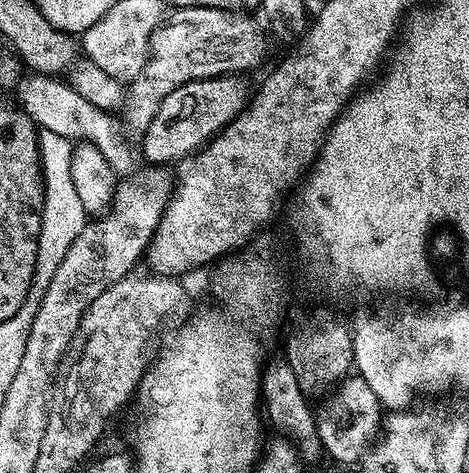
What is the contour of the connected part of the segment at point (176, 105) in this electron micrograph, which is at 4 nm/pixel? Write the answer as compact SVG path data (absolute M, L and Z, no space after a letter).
M236 74L217 76L214 80L216 92L212 92L213 85L209 81L191 80L189 84L178 86L178 90L166 94L158 106L158 114L154 114L144 131L142 143L145 154L160 164L168 164L203 148L220 129L244 111L250 99L250 88L248 92L247 86L240 80L243 79Z

